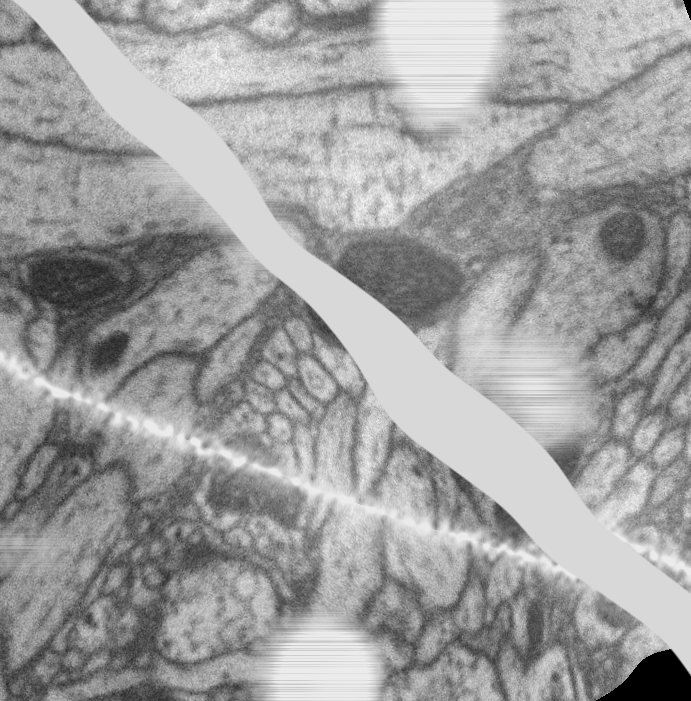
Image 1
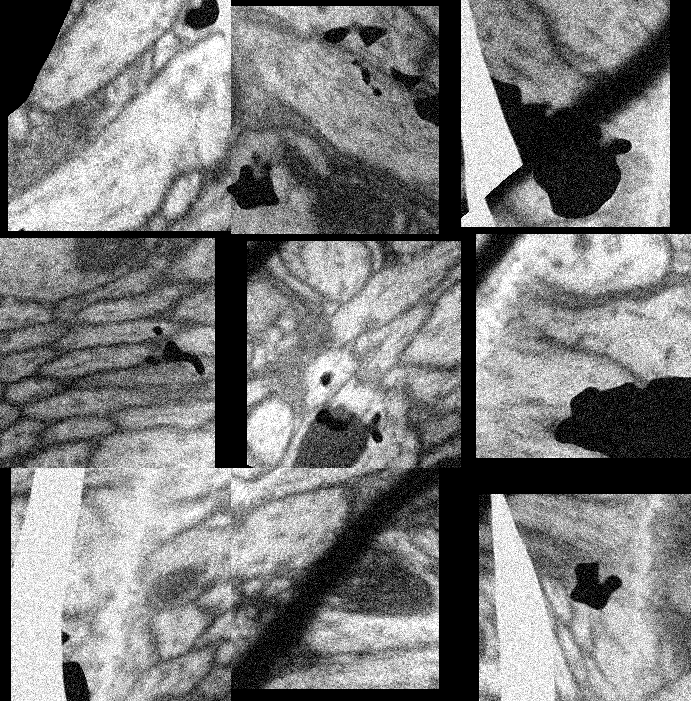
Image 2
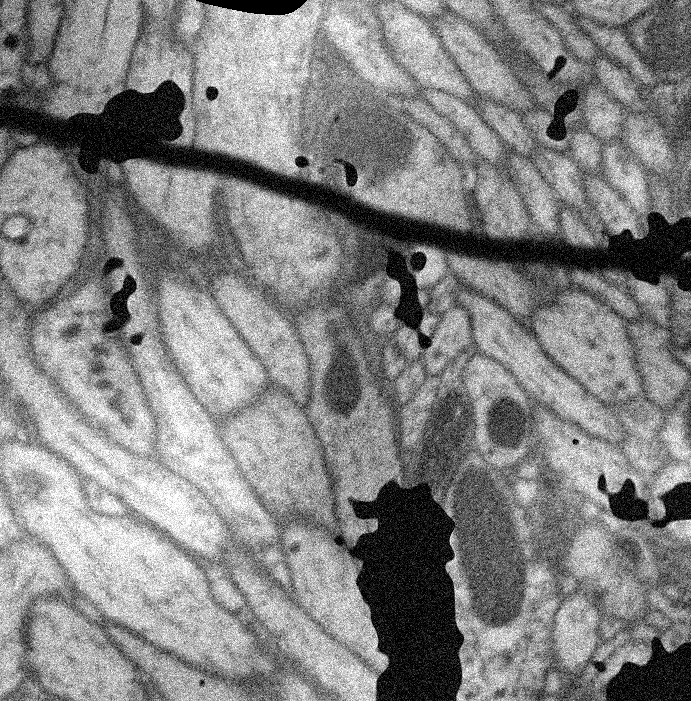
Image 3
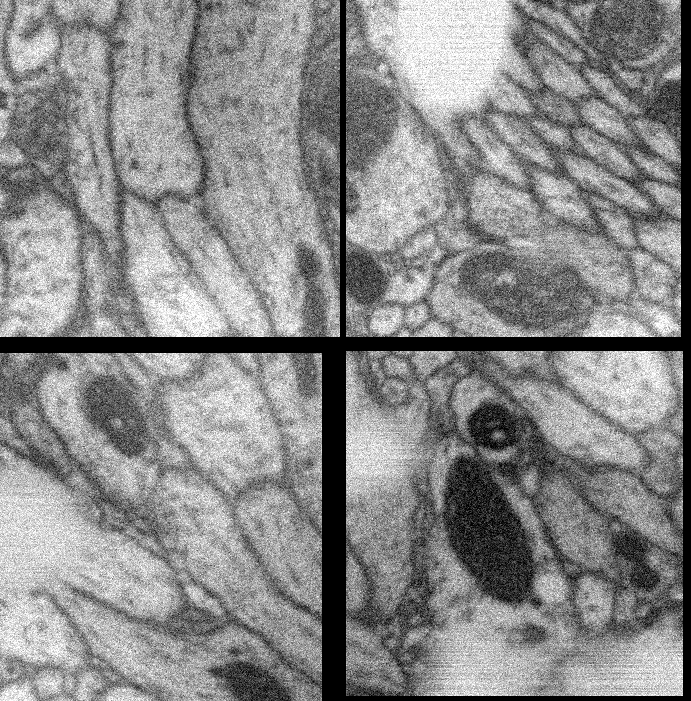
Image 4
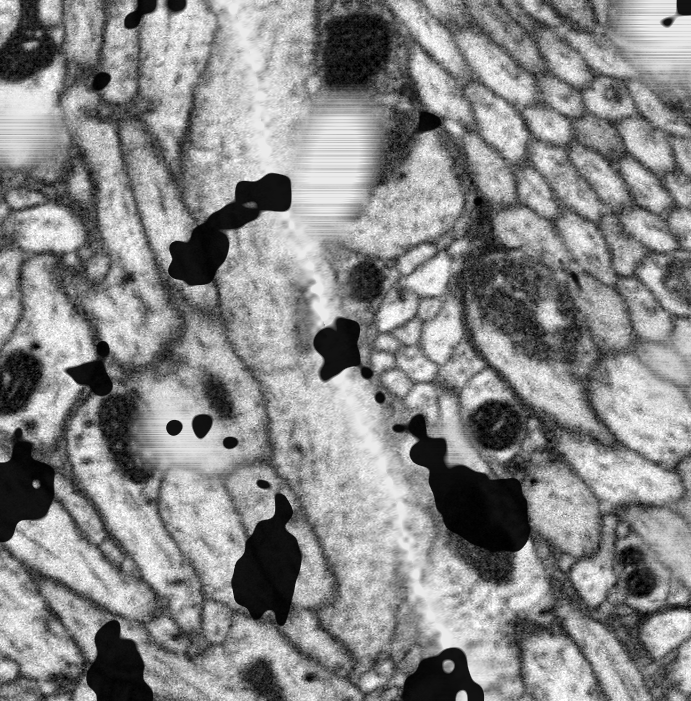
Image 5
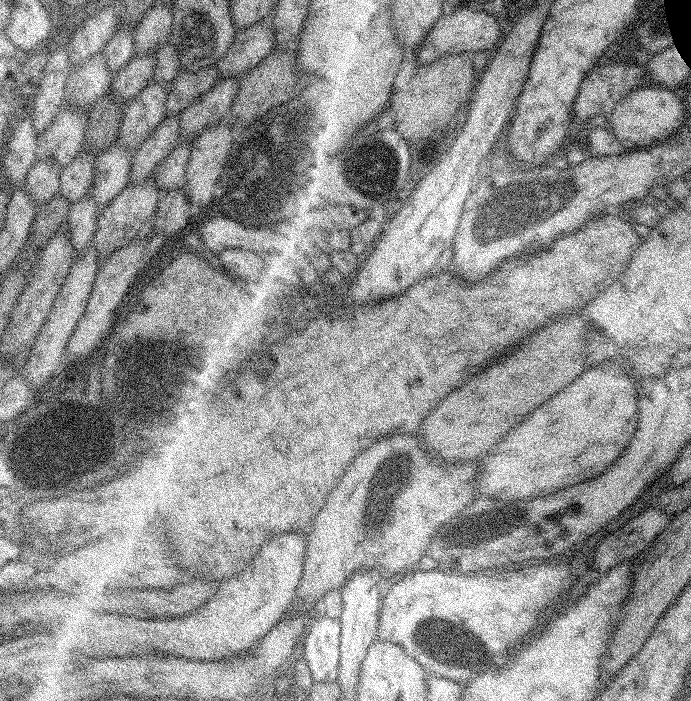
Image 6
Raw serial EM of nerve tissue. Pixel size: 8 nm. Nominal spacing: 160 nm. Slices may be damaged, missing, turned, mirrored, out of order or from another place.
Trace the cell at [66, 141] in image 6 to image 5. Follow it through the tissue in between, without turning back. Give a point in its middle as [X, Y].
[607, 99]

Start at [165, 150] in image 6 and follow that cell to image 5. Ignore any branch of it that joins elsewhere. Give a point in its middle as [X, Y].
[569, 186]

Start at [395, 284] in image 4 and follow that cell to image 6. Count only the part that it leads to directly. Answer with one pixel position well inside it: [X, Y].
[242, 263]

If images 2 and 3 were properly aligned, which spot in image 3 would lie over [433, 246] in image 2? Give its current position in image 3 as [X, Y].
[511, 400]

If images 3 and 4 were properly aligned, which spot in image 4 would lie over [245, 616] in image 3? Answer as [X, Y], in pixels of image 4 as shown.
[230, 615]

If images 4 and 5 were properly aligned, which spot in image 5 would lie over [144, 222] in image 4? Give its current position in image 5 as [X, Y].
[142, 254]

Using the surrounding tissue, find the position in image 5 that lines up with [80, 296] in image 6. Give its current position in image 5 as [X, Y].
[474, 96]

